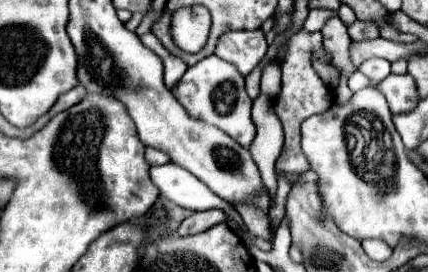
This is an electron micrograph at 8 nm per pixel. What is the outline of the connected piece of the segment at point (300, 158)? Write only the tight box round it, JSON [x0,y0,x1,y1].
[273,31,333,175]

